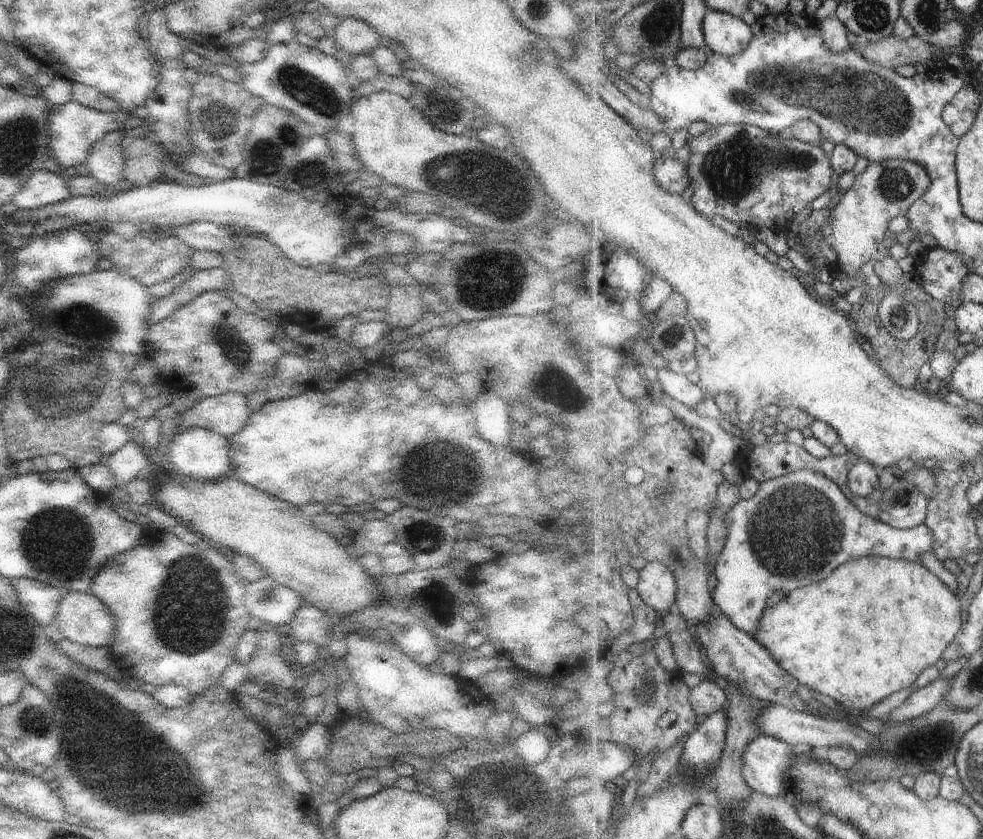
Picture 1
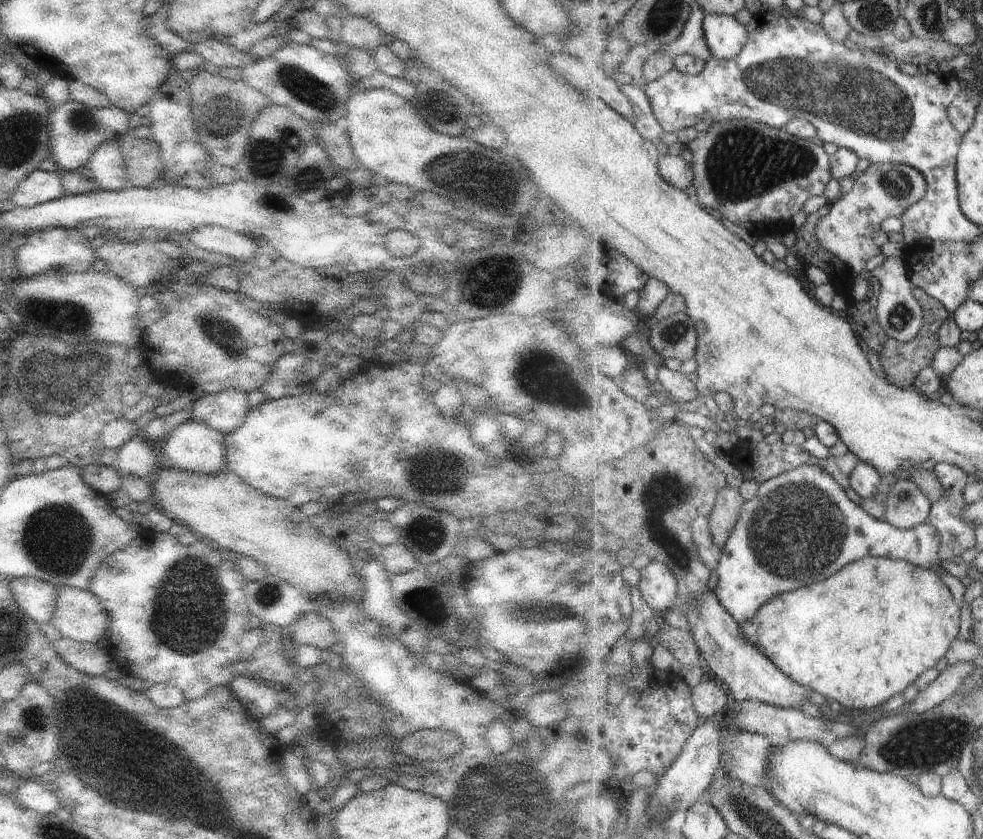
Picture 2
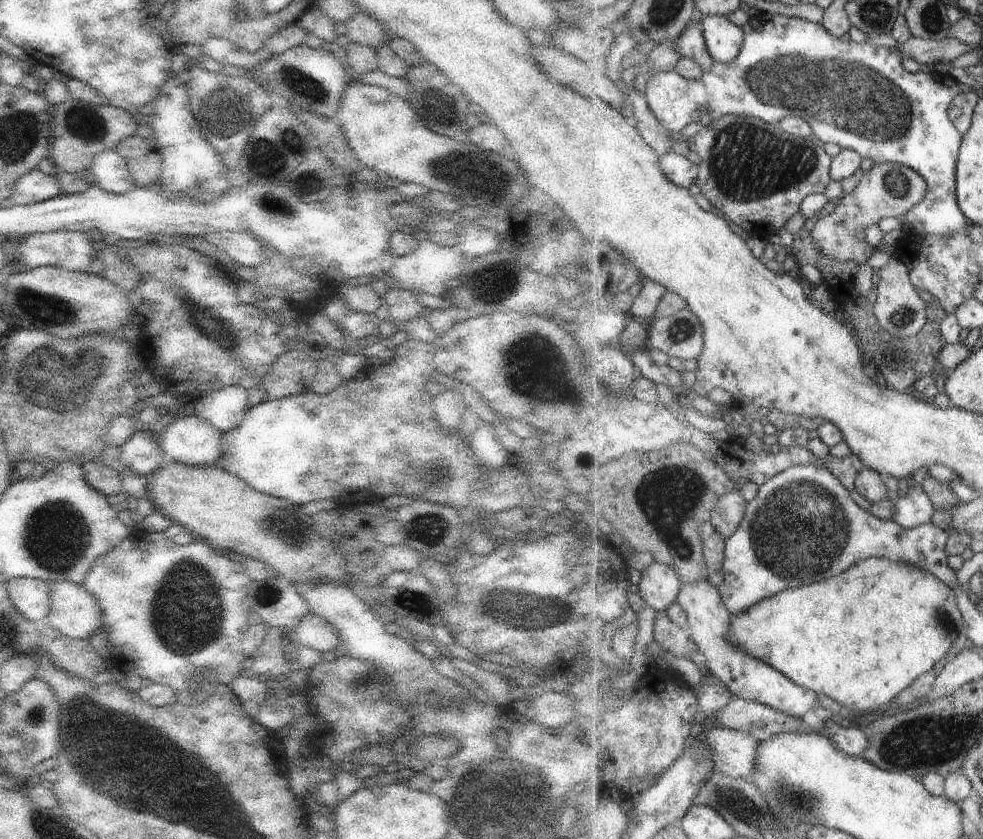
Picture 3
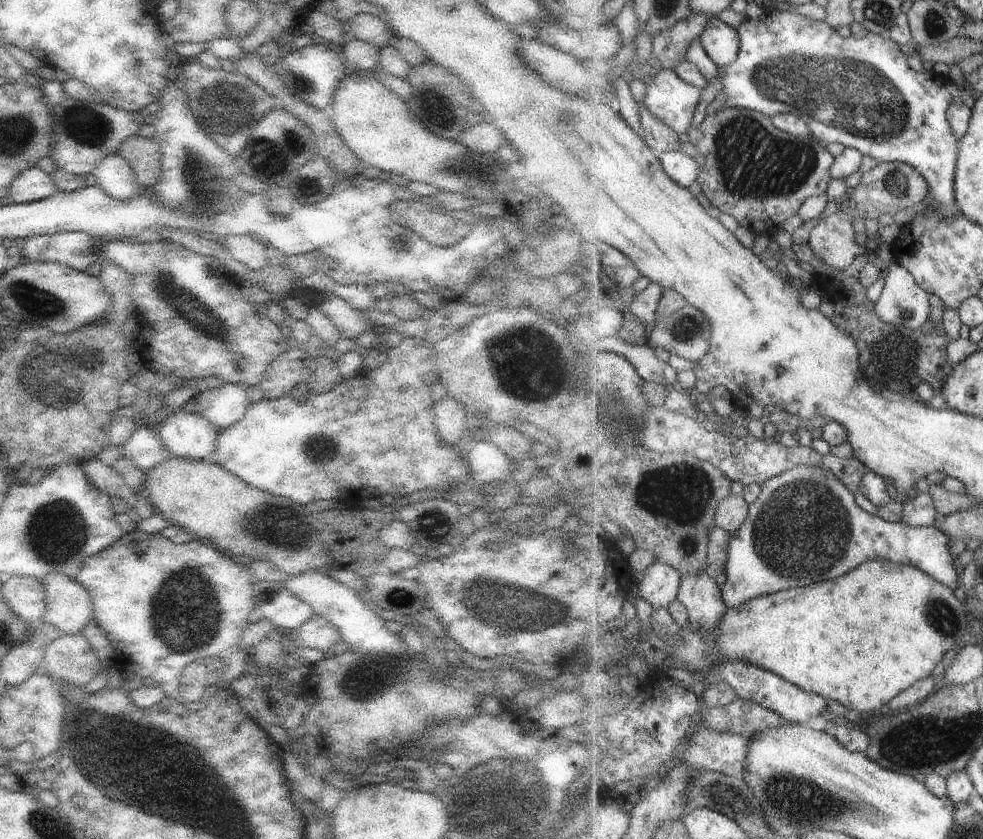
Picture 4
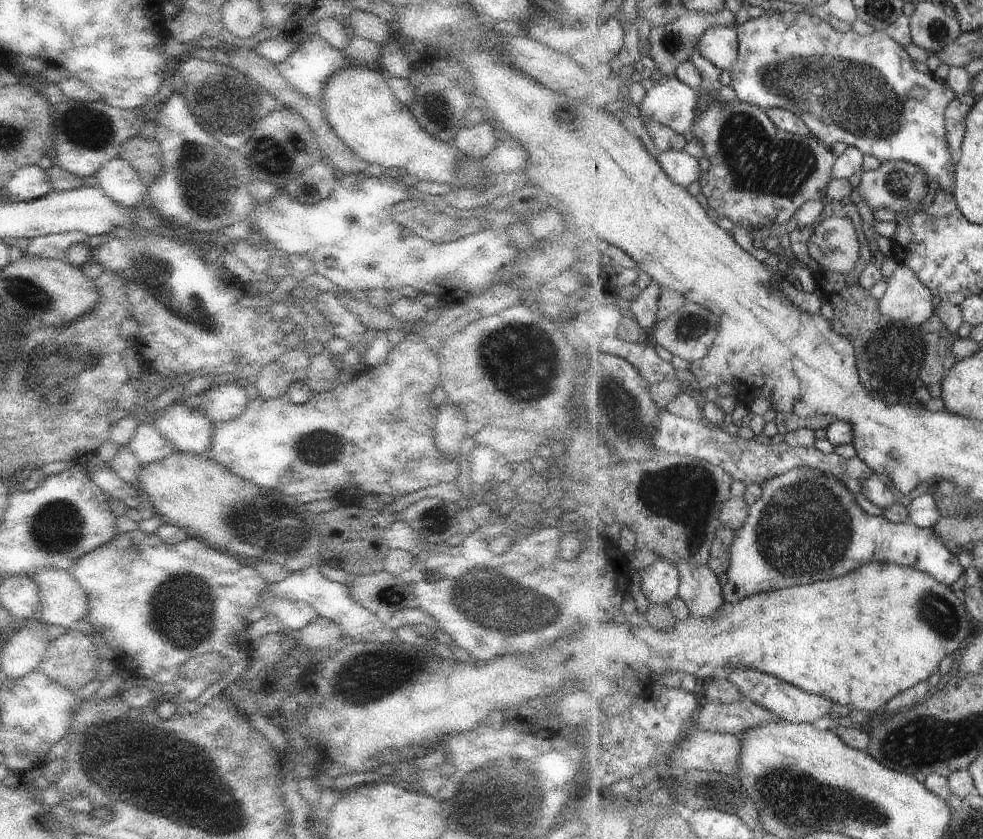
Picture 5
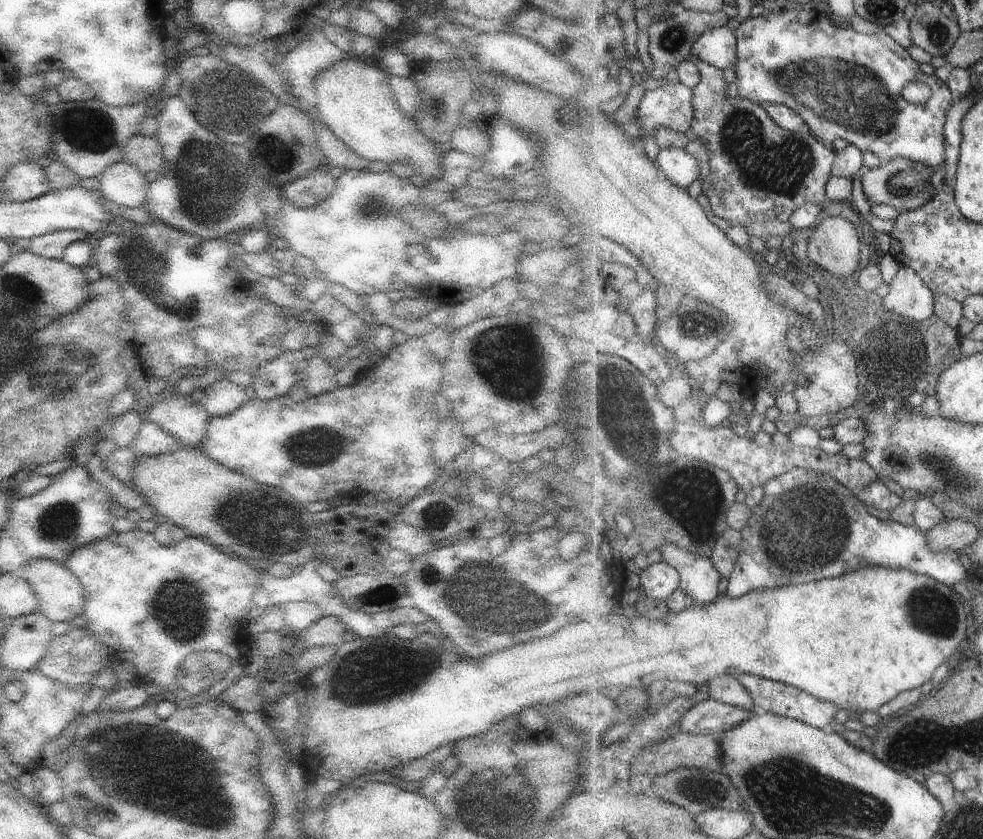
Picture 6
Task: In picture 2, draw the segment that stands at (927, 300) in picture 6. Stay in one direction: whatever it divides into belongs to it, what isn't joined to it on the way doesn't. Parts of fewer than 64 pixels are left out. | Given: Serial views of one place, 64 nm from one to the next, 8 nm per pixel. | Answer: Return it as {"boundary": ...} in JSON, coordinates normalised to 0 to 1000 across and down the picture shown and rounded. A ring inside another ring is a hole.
{"boundary":[[[902,306],[902,310],[893,317],[887,328],[891,333],[891,347],[896,347],[894,353],[894,365],[892,365],[892,377],[900,396],[913,405],[925,408],[937,396],[940,380],[940,367],[930,352],[930,338],[924,325],[924,317],[914,306]]]}

